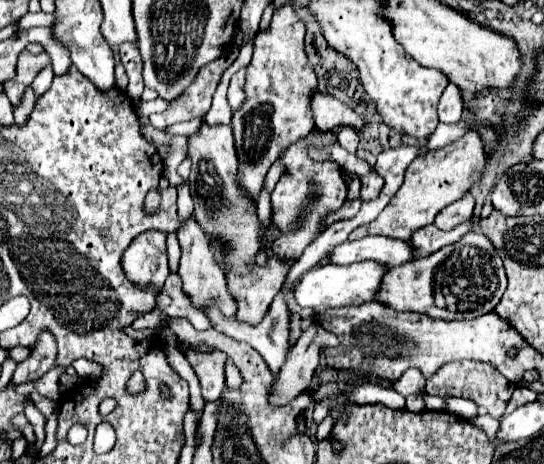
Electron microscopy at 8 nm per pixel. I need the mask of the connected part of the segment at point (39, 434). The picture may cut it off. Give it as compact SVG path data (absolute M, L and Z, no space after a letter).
M30 396L27 397L25 404L24 414L33 426L35 435L36 435L36 444L37 448L41 448L45 440L45 417L44 415L36 408Z

